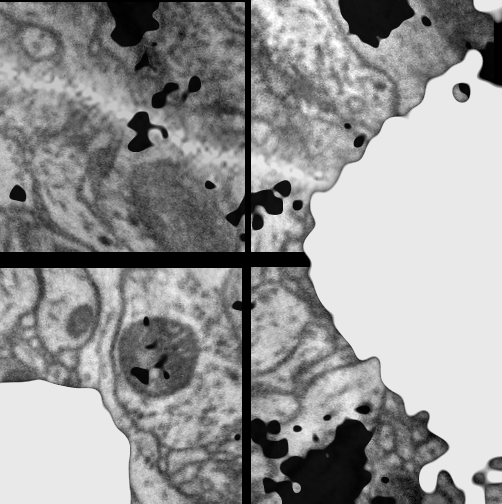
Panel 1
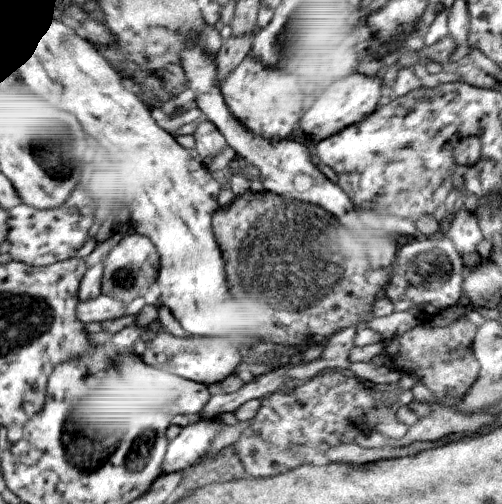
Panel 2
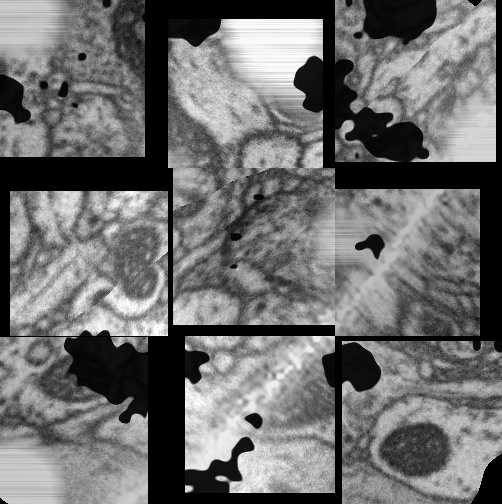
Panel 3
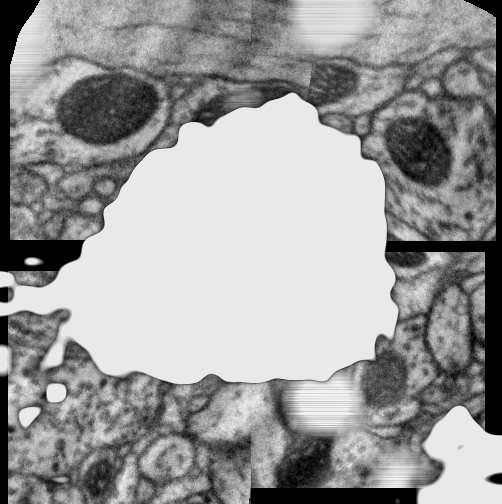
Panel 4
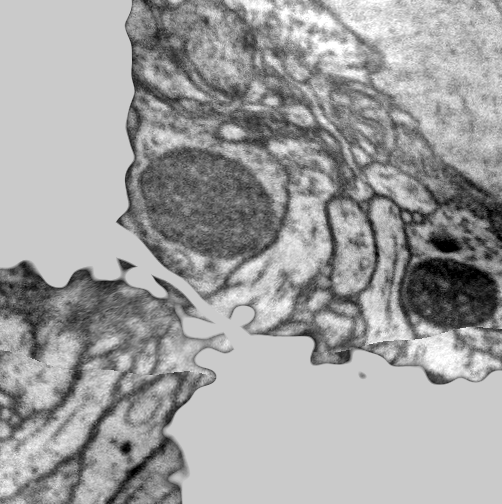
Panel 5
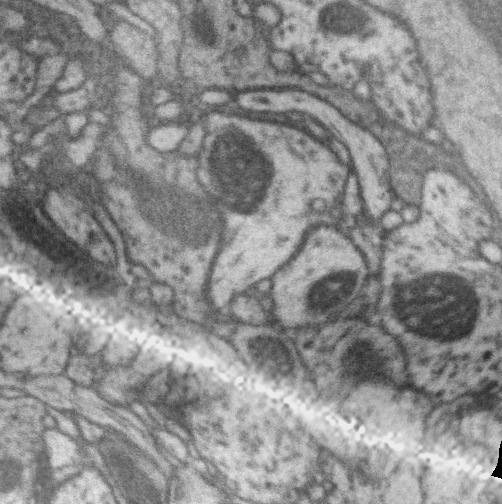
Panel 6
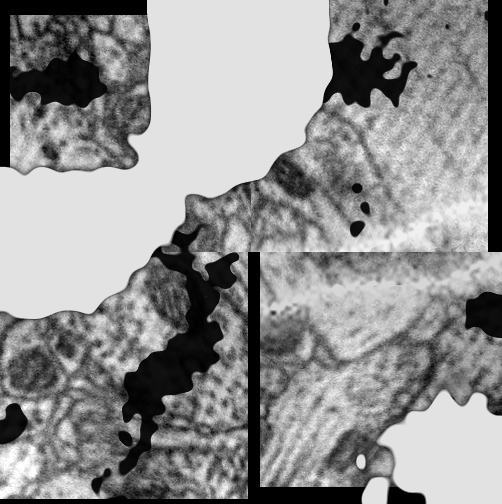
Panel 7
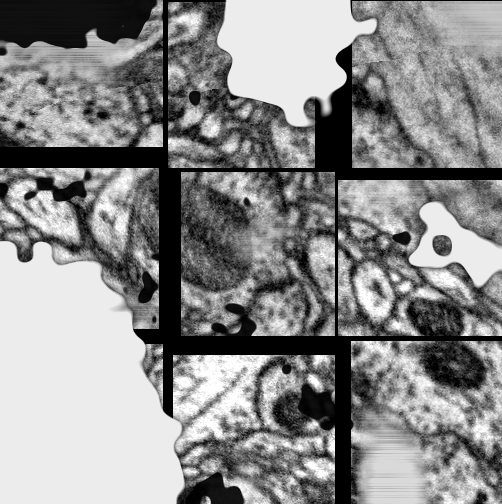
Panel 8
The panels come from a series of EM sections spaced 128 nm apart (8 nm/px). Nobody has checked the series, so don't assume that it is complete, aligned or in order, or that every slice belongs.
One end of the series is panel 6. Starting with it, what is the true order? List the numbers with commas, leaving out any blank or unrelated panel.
6, 1, 5, 2, 8, 7, 3, 4

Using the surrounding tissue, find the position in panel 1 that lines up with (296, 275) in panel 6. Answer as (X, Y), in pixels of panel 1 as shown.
(49, 315)

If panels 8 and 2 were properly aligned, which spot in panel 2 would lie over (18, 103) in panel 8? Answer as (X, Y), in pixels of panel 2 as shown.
(443, 153)

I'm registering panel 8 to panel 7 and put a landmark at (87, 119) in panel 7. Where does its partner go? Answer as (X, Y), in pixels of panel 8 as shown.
(94, 83)

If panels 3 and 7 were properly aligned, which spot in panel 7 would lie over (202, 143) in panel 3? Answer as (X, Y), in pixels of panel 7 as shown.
(405, 365)

